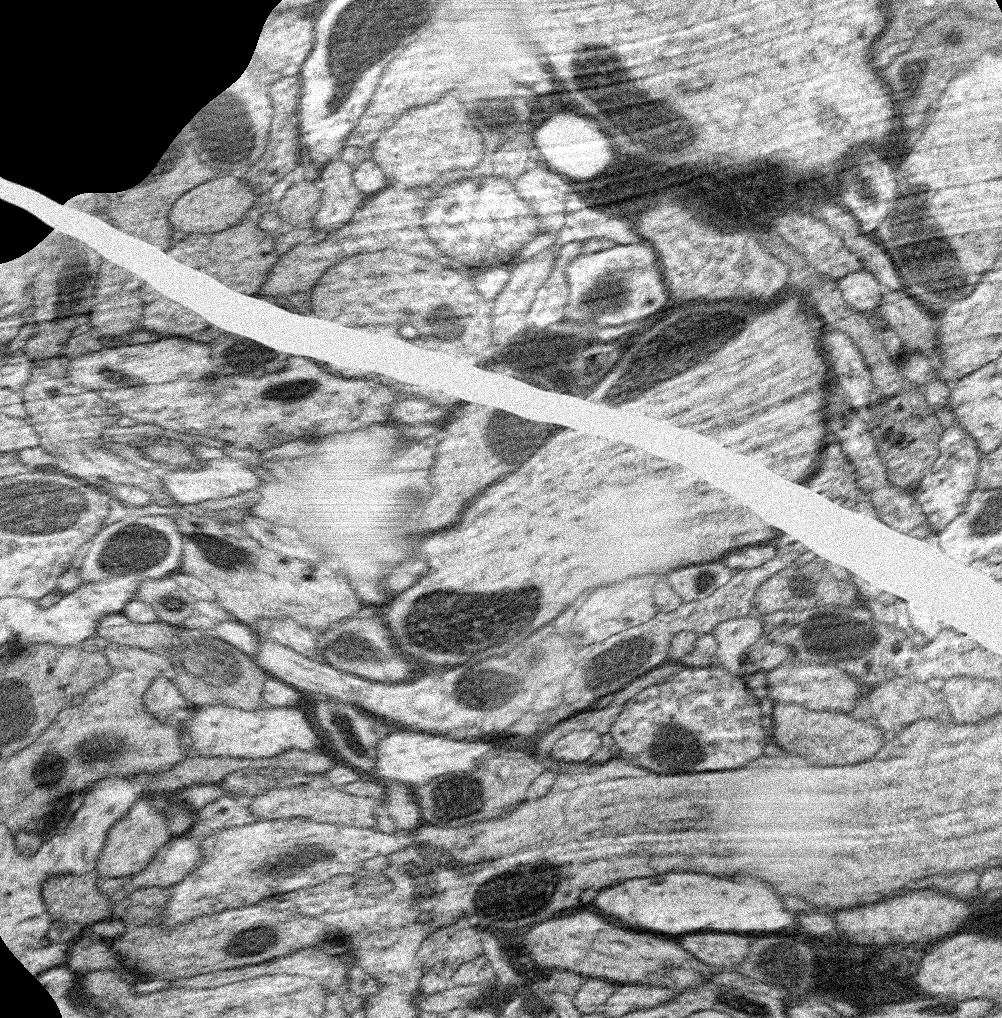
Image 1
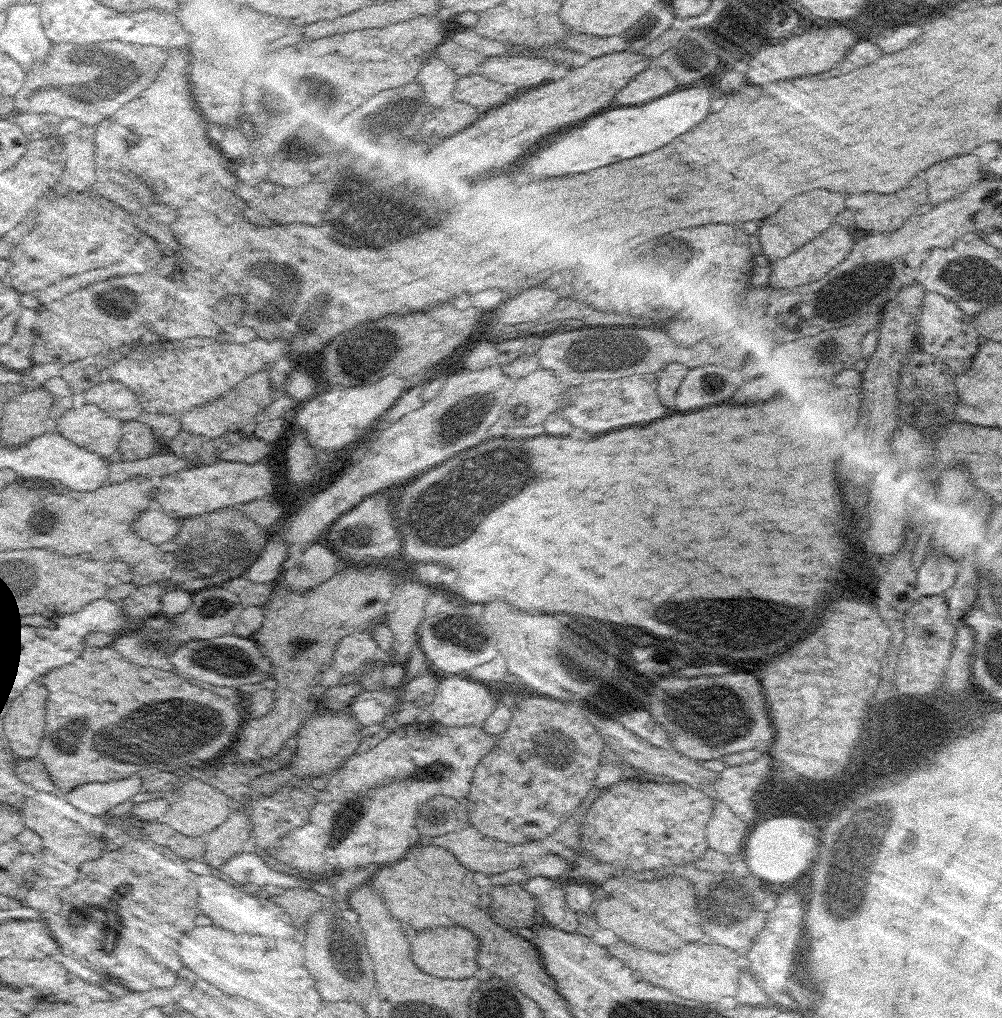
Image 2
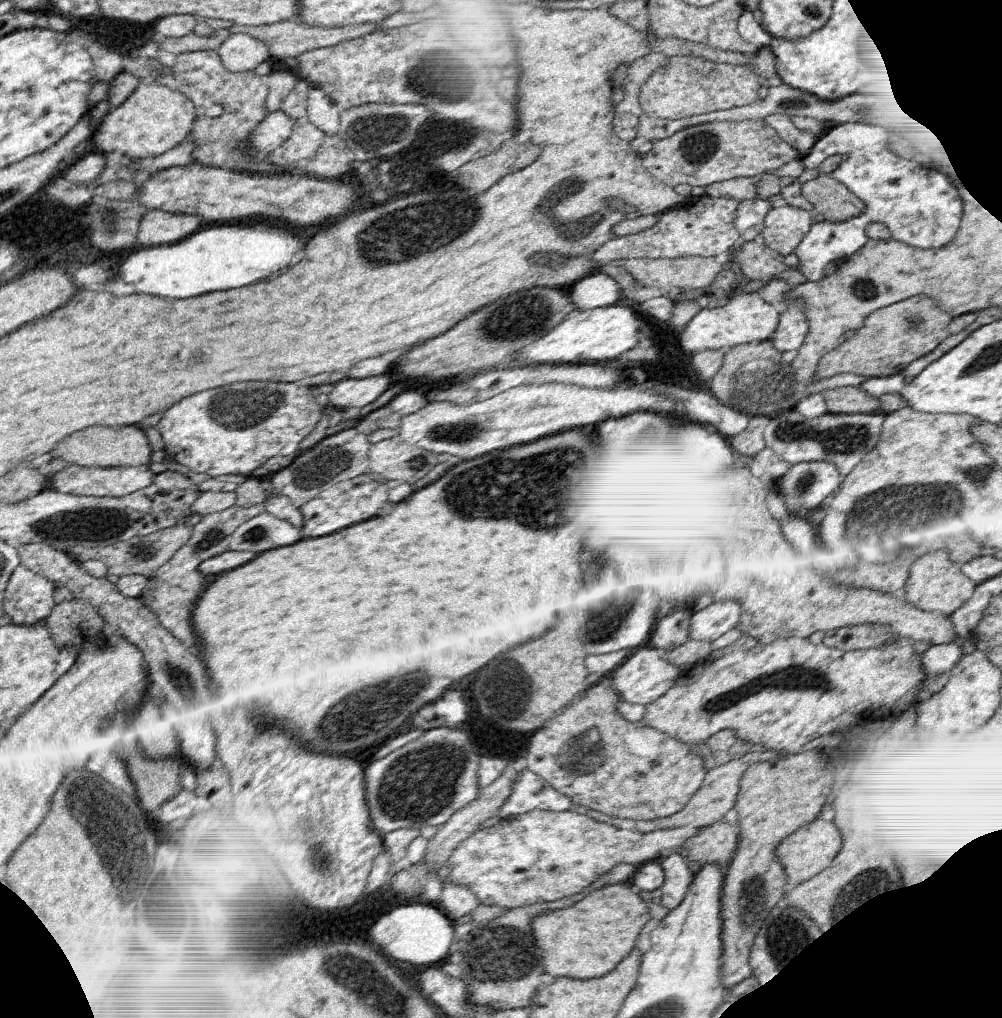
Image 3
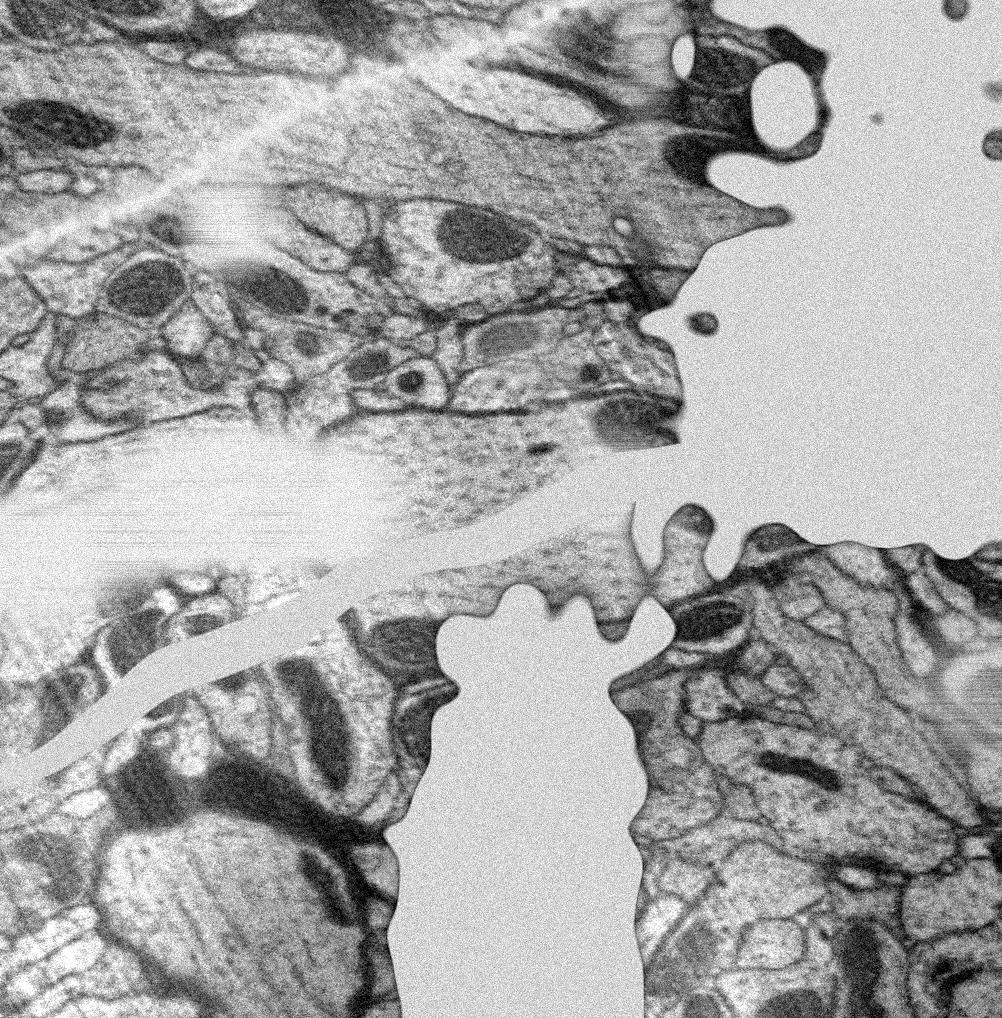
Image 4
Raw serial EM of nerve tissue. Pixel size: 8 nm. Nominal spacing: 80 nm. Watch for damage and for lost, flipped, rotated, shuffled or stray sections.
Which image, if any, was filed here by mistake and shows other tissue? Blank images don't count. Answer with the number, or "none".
none

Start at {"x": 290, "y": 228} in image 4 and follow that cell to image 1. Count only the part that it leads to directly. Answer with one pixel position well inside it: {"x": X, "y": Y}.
{"x": 816, "y": 687}

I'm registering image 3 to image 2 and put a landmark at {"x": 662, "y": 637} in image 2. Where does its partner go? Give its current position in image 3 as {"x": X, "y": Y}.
{"x": 430, "y": 700}

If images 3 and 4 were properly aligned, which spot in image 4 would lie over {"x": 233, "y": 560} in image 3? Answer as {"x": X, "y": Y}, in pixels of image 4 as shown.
{"x": 374, "y": 401}

